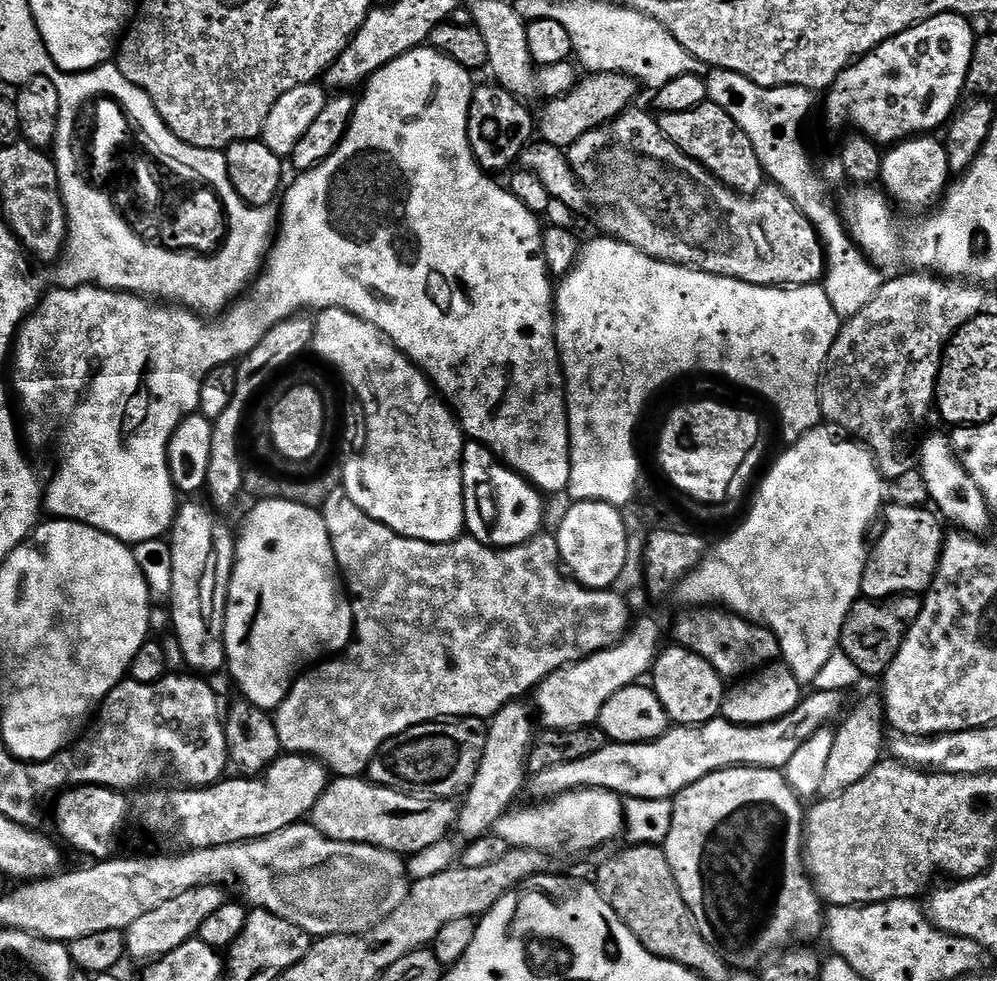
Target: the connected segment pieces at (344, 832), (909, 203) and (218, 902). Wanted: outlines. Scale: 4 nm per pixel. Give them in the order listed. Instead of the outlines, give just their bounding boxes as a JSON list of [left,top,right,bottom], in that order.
[[310,778,458,858],[879,134,950,208],[125,885,227,960]]

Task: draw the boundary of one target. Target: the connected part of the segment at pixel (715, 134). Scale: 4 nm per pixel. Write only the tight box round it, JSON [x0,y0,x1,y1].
[658,102,765,194]

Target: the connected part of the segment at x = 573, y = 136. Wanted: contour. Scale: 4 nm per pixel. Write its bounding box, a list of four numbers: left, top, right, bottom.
[538,72,638,150]

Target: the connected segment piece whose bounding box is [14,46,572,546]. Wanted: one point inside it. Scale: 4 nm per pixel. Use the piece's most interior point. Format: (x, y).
(400, 226)

